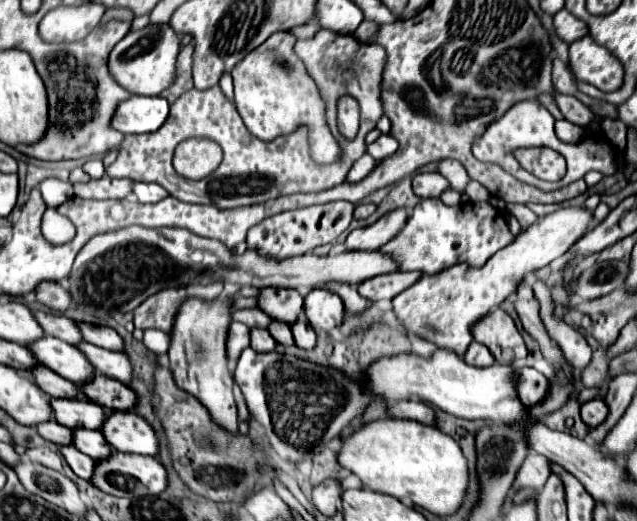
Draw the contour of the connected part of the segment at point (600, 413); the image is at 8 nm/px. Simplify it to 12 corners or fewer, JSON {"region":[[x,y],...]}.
{"region":[[601,398],[581,404],[581,420],[601,424],[607,408]]}

